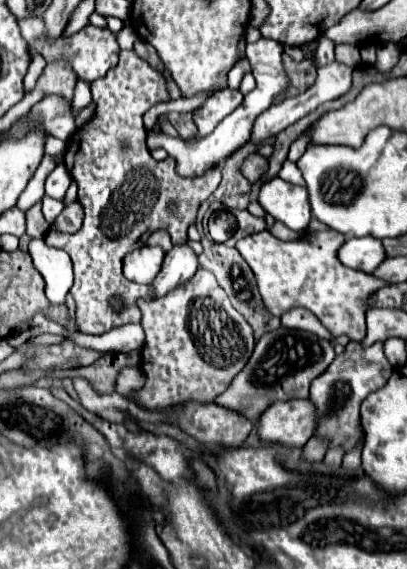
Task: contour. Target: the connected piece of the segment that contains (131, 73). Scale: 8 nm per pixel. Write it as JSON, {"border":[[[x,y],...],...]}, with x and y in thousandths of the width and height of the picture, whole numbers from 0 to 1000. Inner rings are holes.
{"border":[[[297,88],[287,116],[278,123],[268,123],[258,137],[243,137],[238,144],[229,144],[224,162],[229,162],[229,176],[238,186],[233,200],[214,218],[204,218],[199,225],[189,225],[179,232],[179,239],[165,246],[165,260],[160,260],[165,267],[155,274],[155,288],[189,323],[189,351],[209,369],[209,387],[204,387],[199,404],[174,415],[145,411],[145,408],[115,408],[111,429],[160,439],[179,457],[184,496],[174,506],[174,517],[189,531],[194,580],[209,587],[258,587],[273,576],[287,576],[287,573],[302,573],[317,566],[346,566],[346,545],[337,541],[332,527],[371,517],[366,503],[317,496],[302,485],[302,478],[297,478],[302,450],[332,436],[356,432],[356,422],[366,418],[366,411],[391,401],[415,404],[425,425],[445,429],[445,422],[455,422],[455,415],[459,415],[464,394],[479,390],[494,355],[509,351],[538,327],[543,302],[538,302],[538,295],[523,295],[509,306],[499,306],[494,313],[445,313],[430,302],[425,278],[405,278],[396,285],[376,281],[376,274],[366,271],[366,260],[356,253],[361,228],[351,221],[351,200],[386,179],[410,176],[415,165],[405,155],[405,137],[391,127],[381,127],[356,105],[346,105],[332,91]],[[283,517],[302,520],[322,534],[322,545],[278,548],[273,541],[263,541],[263,527]]]}

